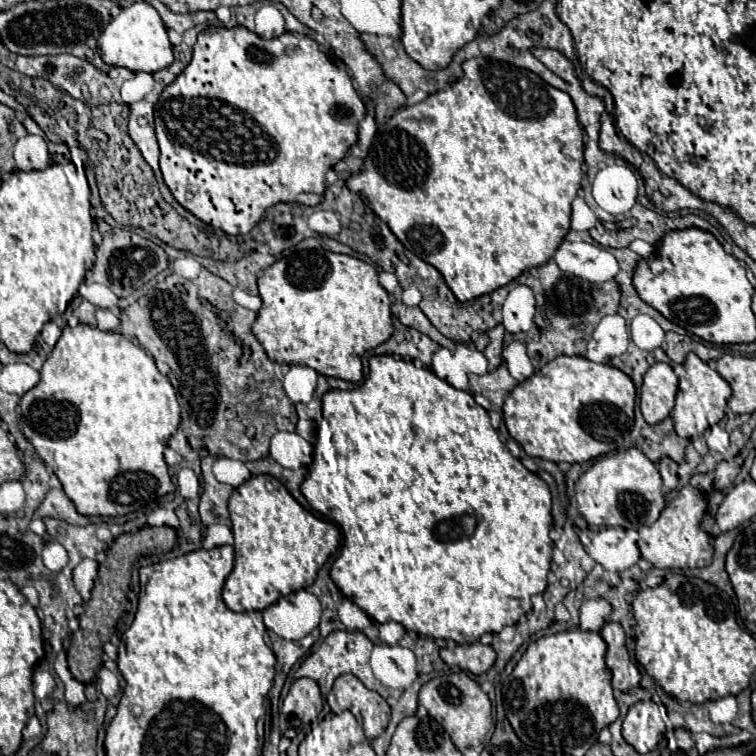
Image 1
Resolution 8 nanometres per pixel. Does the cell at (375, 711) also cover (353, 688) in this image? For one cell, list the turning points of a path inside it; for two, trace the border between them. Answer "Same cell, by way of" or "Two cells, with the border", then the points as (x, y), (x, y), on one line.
Same cell, by way of (361, 699)

